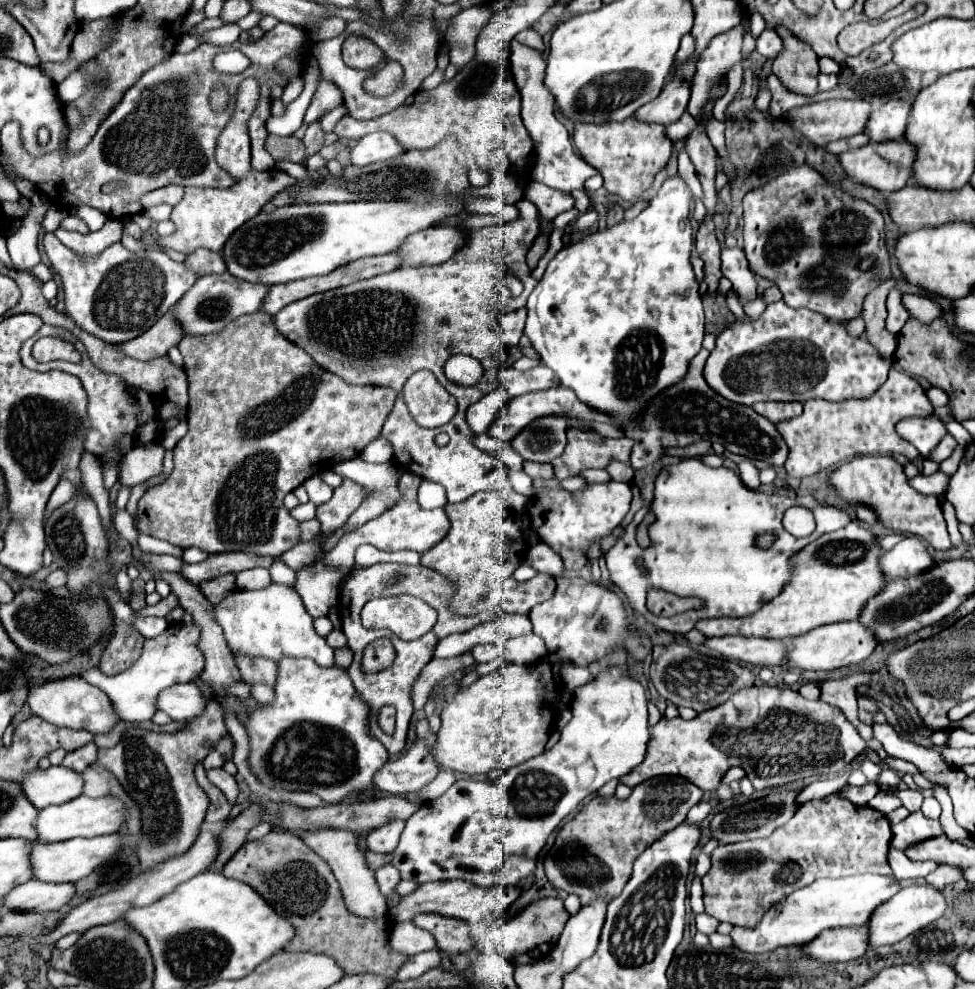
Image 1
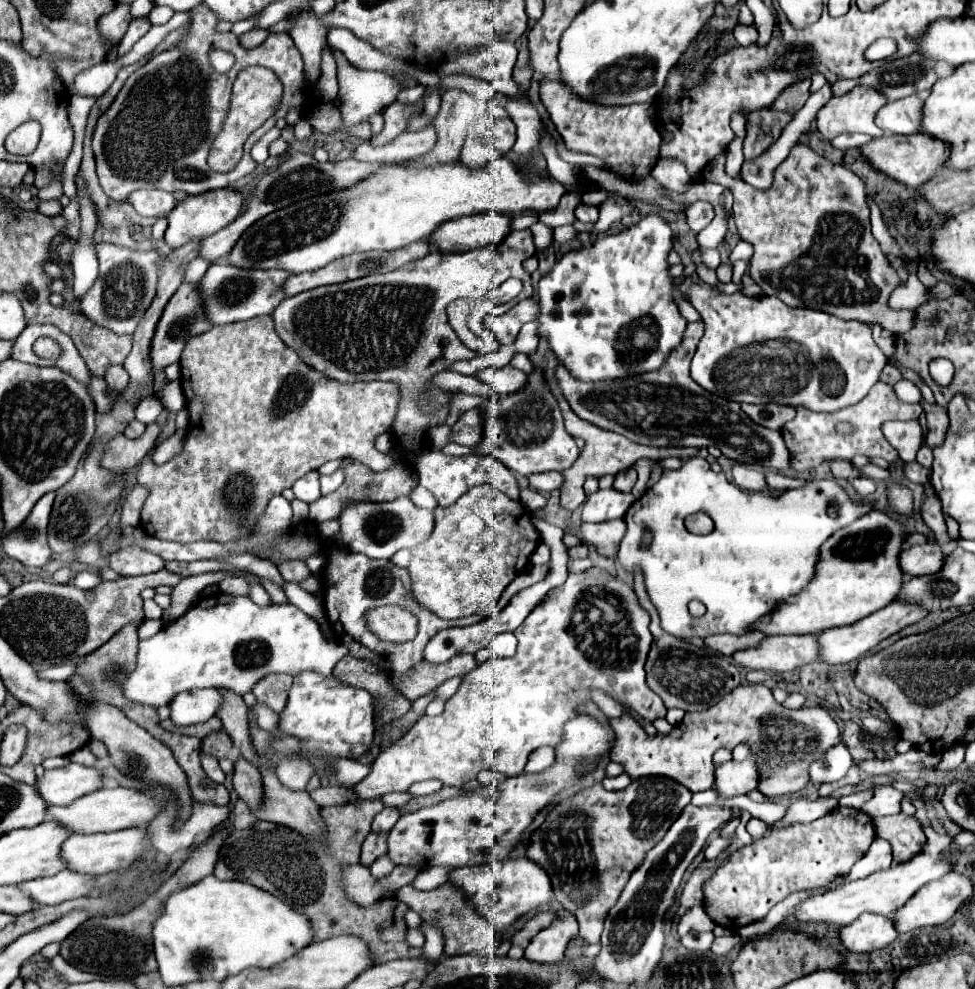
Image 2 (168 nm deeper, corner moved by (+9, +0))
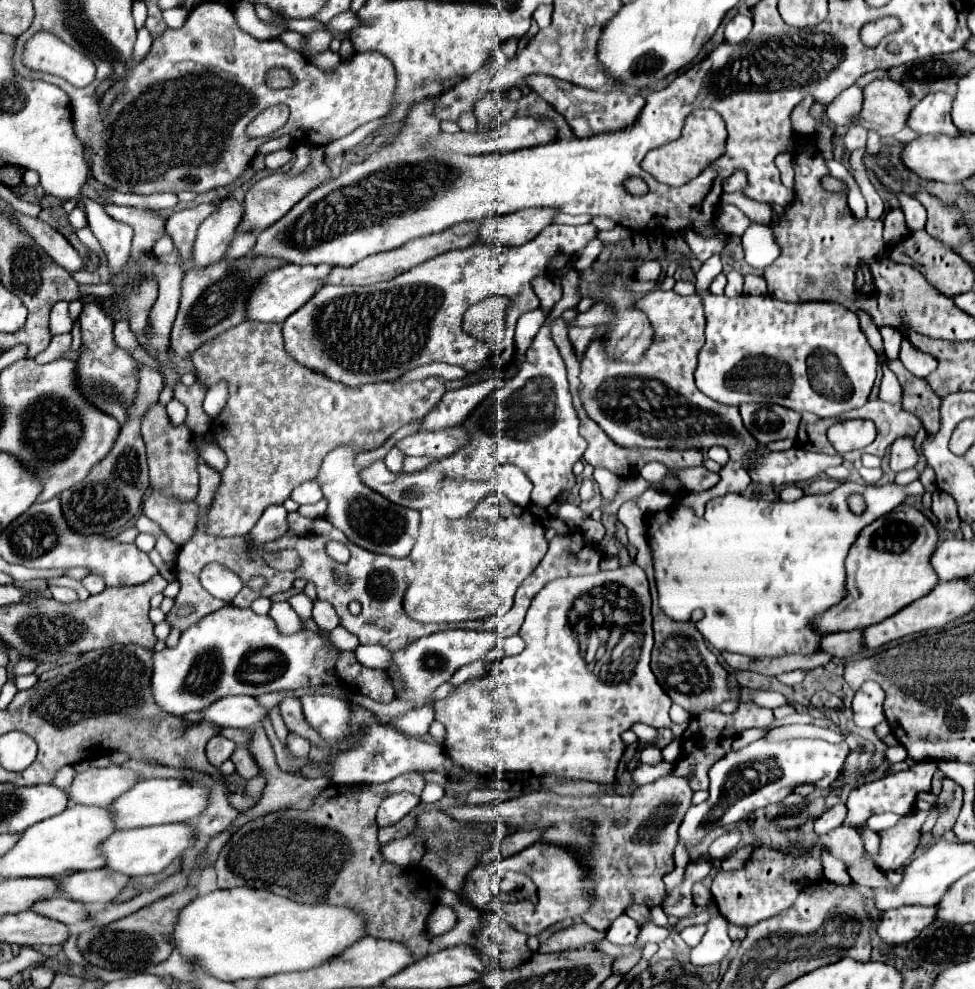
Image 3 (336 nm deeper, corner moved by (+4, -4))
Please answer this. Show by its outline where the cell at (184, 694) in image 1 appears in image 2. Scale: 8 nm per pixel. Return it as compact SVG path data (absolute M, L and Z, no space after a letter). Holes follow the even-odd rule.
M193 688L177 694L171 704L171 722L175 726L189 726L207 722L219 710L221 696L213 688Z

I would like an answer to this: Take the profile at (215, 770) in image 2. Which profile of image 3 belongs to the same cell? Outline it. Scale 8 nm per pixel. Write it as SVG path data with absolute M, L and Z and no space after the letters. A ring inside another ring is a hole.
M214 736L206 744L206 756L214 766L220 766L222 762L226 762L234 750L236 750L236 744L224 736Z

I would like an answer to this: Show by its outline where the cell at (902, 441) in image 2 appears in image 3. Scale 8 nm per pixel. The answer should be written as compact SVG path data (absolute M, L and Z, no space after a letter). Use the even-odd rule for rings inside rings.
M900 438L890 448L890 468L894 472L902 472L914 468L918 462L918 452L914 450L912 438Z

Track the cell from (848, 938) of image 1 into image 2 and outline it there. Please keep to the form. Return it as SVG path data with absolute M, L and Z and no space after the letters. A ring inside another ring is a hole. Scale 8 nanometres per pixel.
M863 914L839 932L839 942L849 952L873 952L891 944L895 938L897 932L891 920L879 914Z

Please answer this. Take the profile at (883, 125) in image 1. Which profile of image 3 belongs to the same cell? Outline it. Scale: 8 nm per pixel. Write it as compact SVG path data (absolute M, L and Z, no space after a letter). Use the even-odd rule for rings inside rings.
M946 92L928 94L924 100L920 100L908 118L908 128L912 128L916 134L948 134L958 136L958 128L954 126L950 118L954 96Z

